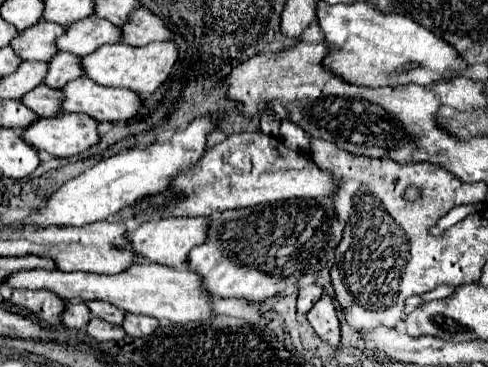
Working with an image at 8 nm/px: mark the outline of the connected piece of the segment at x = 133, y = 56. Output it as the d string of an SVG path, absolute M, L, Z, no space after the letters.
M118 42L118 44L106 44L104 48L98 48L98 52L92 52L90 56L82 58L82 68L88 78L92 78L102 86L130 88L140 96L144 96L144 94L152 94L166 82L176 62L178 62L178 48L174 42L148 44L142 48Z

